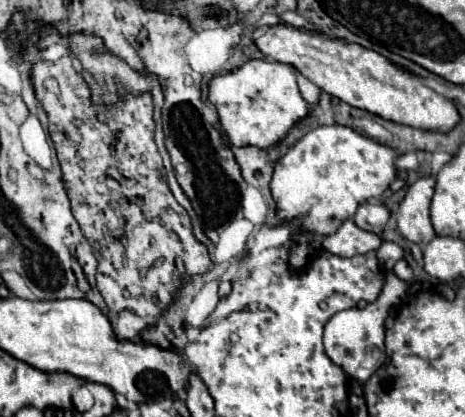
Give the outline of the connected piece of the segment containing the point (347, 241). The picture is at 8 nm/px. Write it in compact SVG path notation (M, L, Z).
M351 219L343 221L343 225L333 235L323 237L323 249L339 257L353 257L353 255L377 251L381 243L383 241L379 235L359 229Z

